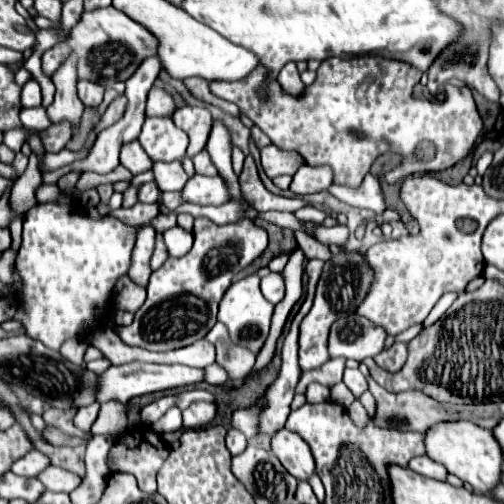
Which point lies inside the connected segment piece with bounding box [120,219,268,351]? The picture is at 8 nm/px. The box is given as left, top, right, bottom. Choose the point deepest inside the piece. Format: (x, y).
(183, 295)

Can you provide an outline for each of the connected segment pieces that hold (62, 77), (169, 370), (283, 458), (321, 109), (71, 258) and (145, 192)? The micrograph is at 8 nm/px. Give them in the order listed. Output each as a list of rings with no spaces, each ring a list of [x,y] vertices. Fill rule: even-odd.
[[[70,53],[68,59],[58,67],[58,71],[52,75],[52,81],[56,85],[56,97],[54,103],[48,107],[48,117],[52,123],[58,123],[62,119],[70,119],[76,131],[76,125],[80,121],[80,115],[84,111],[84,105],[78,97],[78,73],[76,73],[76,55]]]
[[[134,361],[130,365],[120,365],[120,367],[112,365],[102,375],[98,375],[96,401],[98,403],[106,403],[106,401],[128,403],[130,399],[142,397],[142,395],[148,395],[148,393],[196,385],[202,379],[204,379],[202,369],[194,369],[194,367],[186,367],[186,365],[154,365],[154,363],[138,363],[138,361]]]
[[[280,429],[272,439],[272,451],[286,467],[286,471],[290,471],[298,481],[308,481],[312,475],[316,475],[316,461],[300,435],[288,429]]]
[[[330,57],[330,59],[326,59],[326,61],[322,61],[322,65],[320,65],[320,69],[318,69],[318,77],[316,77],[316,81],[314,81],[314,83],[312,83],[312,85],[310,85],[310,87],[306,87],[306,93],[304,93],[304,95],[302,95],[302,97],[296,97],[296,99],[294,99],[294,97],[290,97],[290,95],[286,95],[286,93],[284,93],[284,91],[282,91],[282,89],[280,89],[280,85],[278,85],[278,83],[276,83],[276,81],[274,81],[274,83],[268,83],[268,85],[266,85],[266,87],[264,87],[264,81],[266,81],[266,69],[262,69],[262,65],[260,65],[260,67],[258,67],[258,69],[254,69],[254,73],[250,73],[250,77],[246,77],[246,81],[234,81],[234,83],[228,83],[228,85],[226,85],[226,83],[210,83],[210,89],[214,89],[214,95],[218,95],[218,97],[224,97],[224,99],[228,99],[228,101],[232,101],[232,103],[236,103],[236,105],[238,105],[238,107],[240,107],[240,109],[242,109],[242,111],[244,111],[244,113],[246,113],[246,115],[248,115],[248,117],[250,117],[250,119],[252,119],[252,121],[254,121],[254,123],[256,123],[256,125],[258,125],[258,127],[260,127],[260,129],[262,129],[262,131],[264,131],[264,133],[266,133],[266,135],[268,135],[268,137],[270,137],[270,139],[272,139],[272,143],[274,143],[274,145],[278,145],[278,147],[282,147],[282,149],[298,149],[298,151],[300,151],[300,153],[302,153],[302,155],[304,155],[304,159],[306,159],[306,163],[310,163],[310,161],[308,161],[308,157],[306,157],[306,151],[316,151],[316,165],[318,165],[318,167],[320,167],[320,165],[328,165],[328,167],[330,167],[330,169],[332,169],[332,171],[334,171],[334,183],[336,183],[336,185],[346,185],[346,187],[358,187],[358,185],[360,185],[360,183],[362,183],[362,179],[364,179],[364,177],[366,177],[366,175],[368,175],[368,173],[370,173],[370,169],[372,169],[372,163],[374,163],[374,161],[376,161],[376,159],[378,159],[378,157],[380,157],[380,155],[384,155],[384,153],[396,153],[396,155],[398,155],[398,157],[400,157],[400,165],[396,165],[396,167],[394,167],[394,169],[390,169],[390,171],[386,171],[386,173],[384,173],[384,175],[382,175],[382,179],[384,179],[384,181],[386,181],[386,183],[388,183],[388,185],[394,185],[394,183],[398,183],[398,181],[402,181],[402,179],[404,179],[404,177],[410,177],[410,175],[414,175],[414,173],[434,173],[434,171],[444,171],[444,169],[448,169],[448,167],[452,167],[452,165],[456,165],[456,163],[458,163],[458,161],[462,161],[462,159],[464,159],[464,157],[466,157],[466,155],[468,155],[468,153],[470,153],[470,151],[472,151],[472,147],[474,147],[474,143],[476,143],[476,139],[478,139],[478,135],[480,135],[480,131],[482,131],[482,125],[484,125],[484,123],[482,123],[482,117],[480,117],[480,113],[478,113],[478,109],[476,109],[476,103],[474,103],[474,97],[472,97],[472,91],[470,91],[470,89],[468,89],[468,87],[466,87],[466,85],[462,85],[462,83],[456,83],[456,85],[448,85],[448,89],[450,89],[450,93],[448,93],[448,99],[446,99],[446,101],[442,101],[442,103],[438,103],[438,101],[428,101],[428,99],[416,99],[416,97],[414,97],[414,95],[412,95],[412,89],[414,89],[414,85],[418,85],[418,81],[420,81],[420,73],[418,73],[418,69],[414,69],[414,67],[410,67],[410,65],[402,65],[402,61],[386,61],[386,59],[382,59],[382,57]],[[262,87],[264,87],[264,89],[266,89],[266,93],[268,93],[268,99],[260,99],[260,97],[258,97],[258,89],[262,89]],[[422,141],[430,141],[430,143],[434,143],[434,147],[436,147],[436,153],[434,153],[434,157],[432,157],[432,159],[430,159],[430,161],[422,161],[422,159],[420,159],[420,157],[418,157],[418,153],[416,153],[416,149],[418,149],[418,145],[420,145],[420,143],[422,143]]]
[[[44,203],[34,205],[24,219],[22,245],[16,257],[16,269],[22,281],[22,307],[16,309],[14,321],[18,321],[24,333],[36,341],[42,341],[48,349],[60,351],[62,343],[72,337],[90,335],[100,327],[106,327],[112,309],[114,287],[120,277],[128,275],[132,265],[132,251],[138,231],[146,225],[128,225],[112,215],[92,219],[78,211],[78,205]]]
[[[156,181],[144,183],[144,185],[138,189],[138,201],[142,201],[142,203],[156,203],[158,197],[160,197],[160,191],[158,191]]]

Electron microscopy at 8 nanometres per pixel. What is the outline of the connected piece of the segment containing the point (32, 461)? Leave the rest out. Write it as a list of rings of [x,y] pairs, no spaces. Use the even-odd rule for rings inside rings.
[[[30,451],[24,457],[20,457],[12,465],[10,471],[14,471],[16,475],[22,475],[22,477],[36,477],[46,467],[48,467],[48,457],[40,451]]]

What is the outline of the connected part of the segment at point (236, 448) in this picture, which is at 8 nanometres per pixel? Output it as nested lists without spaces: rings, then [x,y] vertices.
[[[236,429],[228,431],[228,435],[226,435],[226,447],[228,447],[228,451],[232,455],[240,455],[246,449],[246,445],[248,445],[248,441],[246,441],[246,437],[240,431],[236,431]]]

